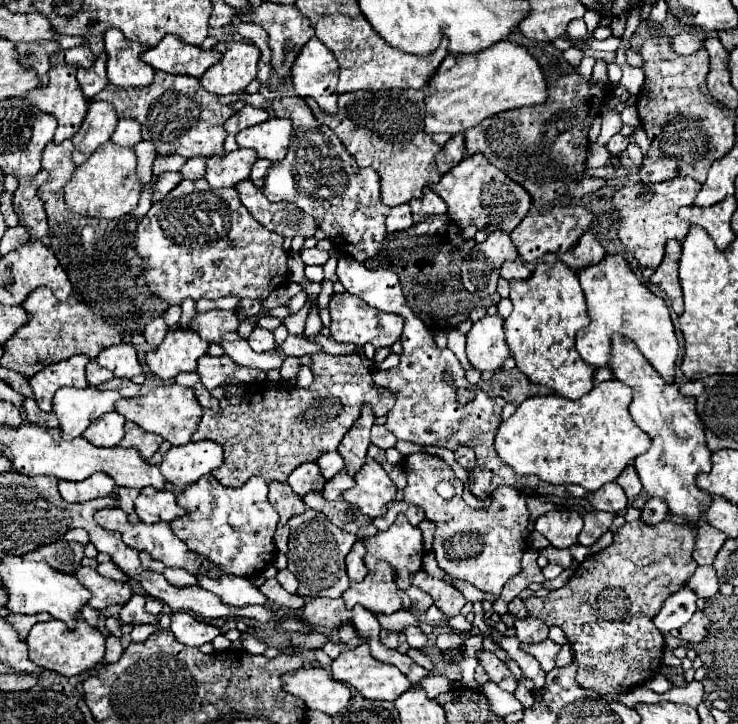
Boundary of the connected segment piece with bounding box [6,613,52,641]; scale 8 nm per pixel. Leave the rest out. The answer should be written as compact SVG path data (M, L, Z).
M38 613L38 615L8 615L8 617L6 617L6 621L8 621L16 631L26 631L26 635L18 635L20 641L26 641L28 631L30 631L36 623L48 621L48 619L52 619L52 617L46 615L46 613Z

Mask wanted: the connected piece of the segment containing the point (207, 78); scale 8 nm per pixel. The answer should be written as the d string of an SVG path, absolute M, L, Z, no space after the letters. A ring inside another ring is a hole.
M244 41L218 43L216 49L222 53L222 59L204 73L200 79L202 87L214 95L244 91L246 85L258 75L260 49Z

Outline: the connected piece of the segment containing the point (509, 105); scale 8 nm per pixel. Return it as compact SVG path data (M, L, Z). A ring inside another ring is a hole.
M500 41L478 55L452 57L448 55L426 87L426 127L428 135L434 133L464 133L476 127L482 119L496 113L538 105L546 101L546 79L538 61L520 45L512 41Z

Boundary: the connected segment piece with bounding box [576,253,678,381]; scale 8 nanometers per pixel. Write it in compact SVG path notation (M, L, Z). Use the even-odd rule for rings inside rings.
M606 253L602 261L590 263L584 271L578 271L578 281L586 295L590 325L576 335L576 351L580 357L598 369L610 365L610 335L620 333L632 339L652 367L666 379L674 379L674 367L678 357L678 341L674 325L670 321L670 309L664 299L656 297L632 271L626 257L620 253Z

